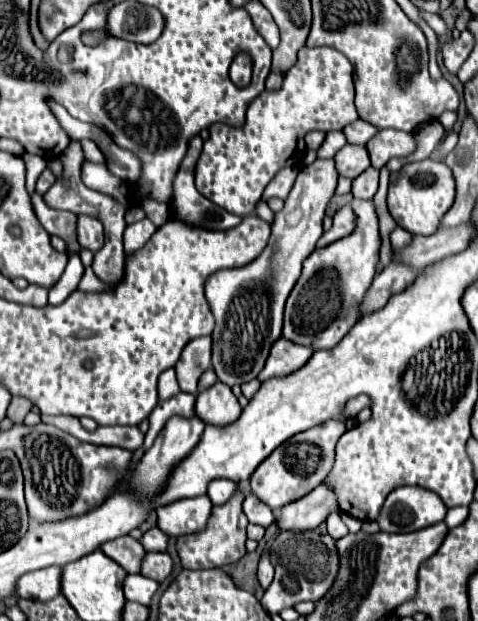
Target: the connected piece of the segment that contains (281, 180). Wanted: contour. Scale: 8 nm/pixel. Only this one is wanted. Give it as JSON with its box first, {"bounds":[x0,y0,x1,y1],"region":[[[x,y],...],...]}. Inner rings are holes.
{"bounds":[263,167,297,201],"region":[[[283,167],[275,179],[267,185],[265,193],[263,193],[263,201],[269,201],[271,197],[279,197],[279,199],[287,199],[289,195],[289,189],[293,187],[293,181],[295,181],[295,173],[297,169],[293,167]]]}

